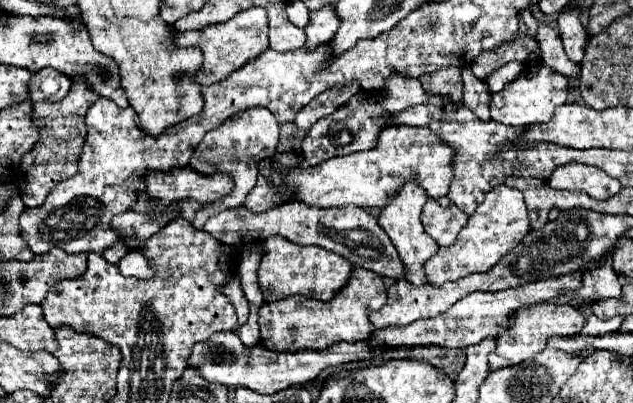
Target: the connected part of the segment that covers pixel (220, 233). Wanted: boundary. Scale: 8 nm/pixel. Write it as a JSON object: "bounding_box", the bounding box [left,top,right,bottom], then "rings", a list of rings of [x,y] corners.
{"bounding_box":[203,201,405,279],"rings":[[[299,201],[275,205],[269,211],[253,213],[247,211],[243,205],[235,209],[221,211],[207,219],[203,231],[211,233],[215,239],[219,239],[225,245],[241,245],[241,243],[253,243],[257,239],[267,239],[273,235],[281,235],[293,243],[299,245],[317,245],[327,251],[333,251],[337,255],[343,255],[351,261],[353,267],[363,267],[379,273],[381,277],[389,279],[403,279],[405,267],[399,259],[399,253],[387,233],[381,229],[377,219],[355,205],[351,207],[331,207],[331,209],[319,209],[319,207],[307,207]]]}

